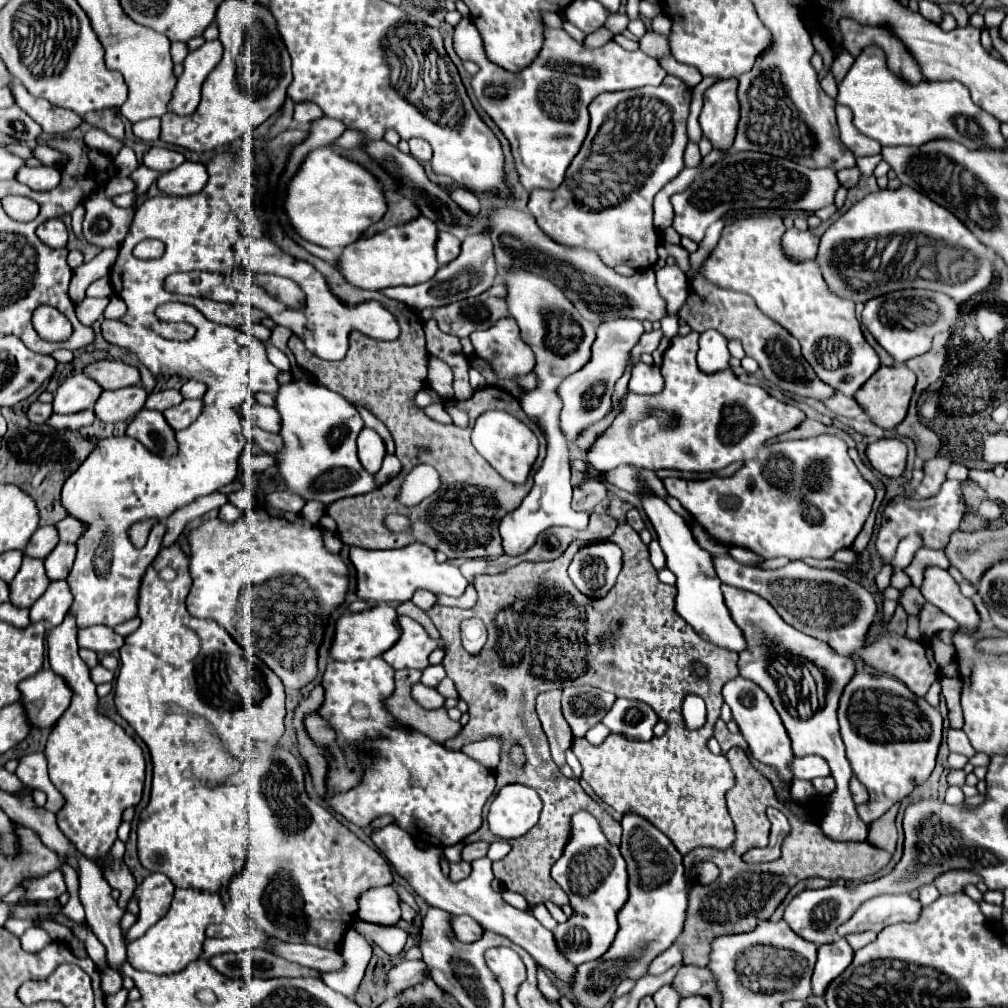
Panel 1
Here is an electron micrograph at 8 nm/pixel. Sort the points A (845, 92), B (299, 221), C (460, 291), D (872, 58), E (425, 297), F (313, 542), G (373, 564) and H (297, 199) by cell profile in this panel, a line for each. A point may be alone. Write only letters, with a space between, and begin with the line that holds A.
A D
B H
C E
F
G

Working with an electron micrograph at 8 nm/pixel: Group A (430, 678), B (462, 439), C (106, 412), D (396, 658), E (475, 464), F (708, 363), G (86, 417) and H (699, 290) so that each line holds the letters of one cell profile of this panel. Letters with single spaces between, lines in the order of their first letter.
A
B E
C
D
F
G
H

